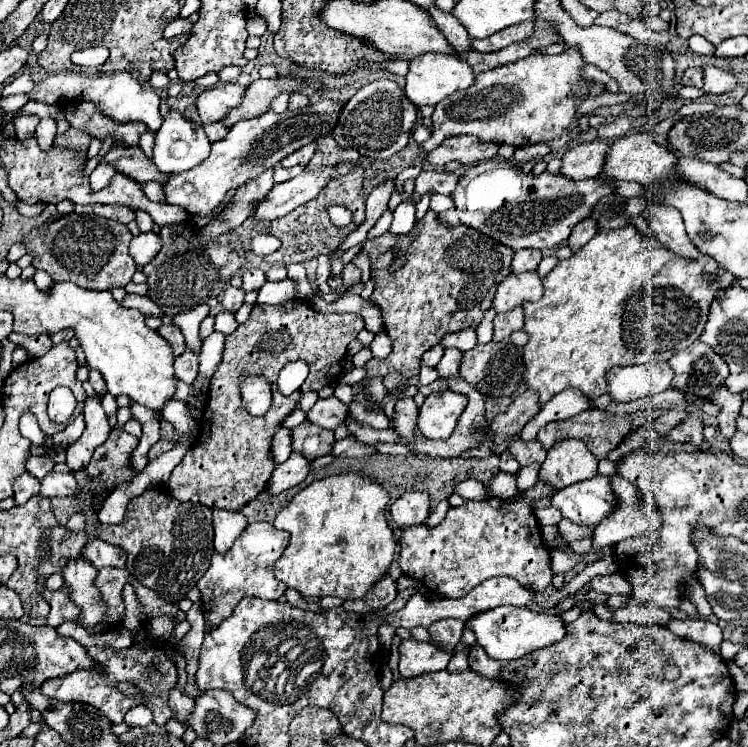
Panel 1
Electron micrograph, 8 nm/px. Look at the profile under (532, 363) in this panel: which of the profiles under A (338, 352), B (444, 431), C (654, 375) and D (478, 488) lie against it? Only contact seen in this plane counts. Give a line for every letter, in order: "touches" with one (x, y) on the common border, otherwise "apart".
A: apart
B: apart
C: touches (629, 365)
D: apart

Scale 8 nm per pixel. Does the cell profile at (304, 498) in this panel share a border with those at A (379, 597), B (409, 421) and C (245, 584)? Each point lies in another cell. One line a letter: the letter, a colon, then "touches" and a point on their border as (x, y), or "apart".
A: touches (368, 589)
B: apart
C: touches (281, 554)

